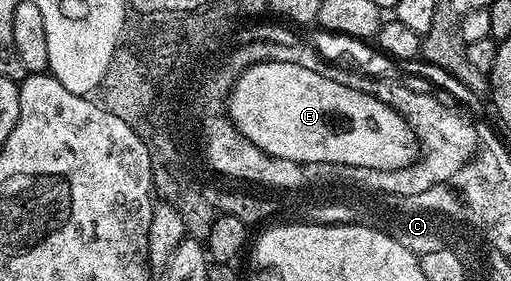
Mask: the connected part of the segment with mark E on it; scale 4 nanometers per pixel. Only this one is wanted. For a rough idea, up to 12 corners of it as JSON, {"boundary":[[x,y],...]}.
{"boundary":[[291,62],[238,75],[227,116],[291,162],[418,159],[394,108]]}

